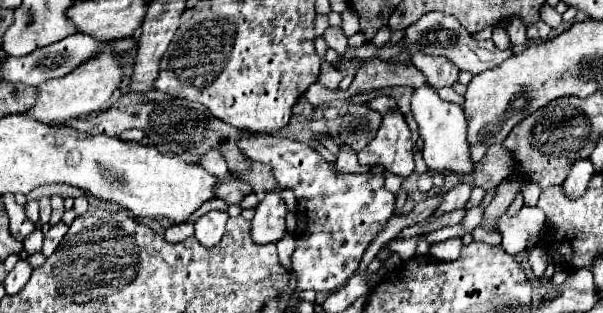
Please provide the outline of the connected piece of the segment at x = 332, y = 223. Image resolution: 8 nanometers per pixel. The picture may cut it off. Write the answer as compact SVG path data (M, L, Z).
M258 135L258 137L242 137L238 141L240 151L264 165L274 169L276 181L284 187L294 191L298 199L296 215L298 215L298 233L296 233L296 251L292 255L292 271L298 281L298 289L314 289L314 291L336 291L340 289L358 269L364 251L368 249L370 241L378 235L384 227L388 217L394 213L396 195L386 191L384 177L372 173L358 173L358 175L342 175L336 171L334 163L324 161L310 145L300 141L290 141L276 135Z

